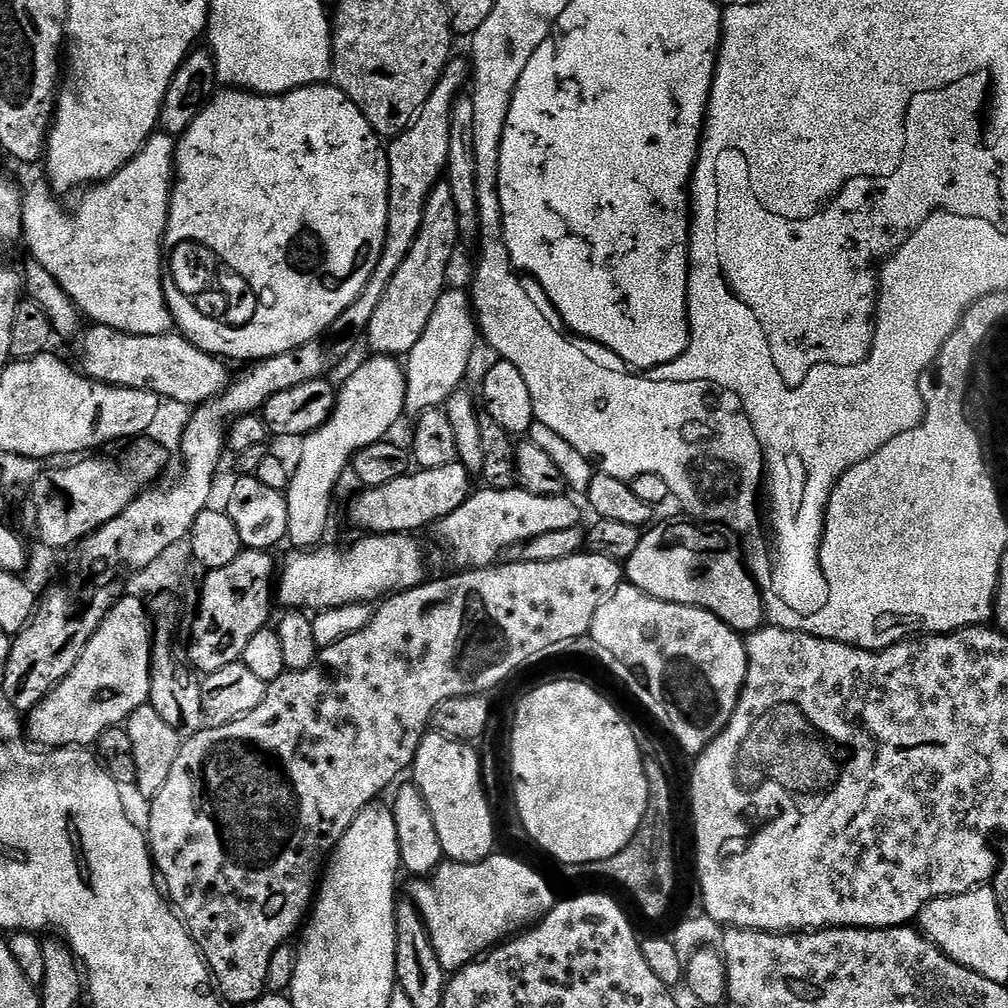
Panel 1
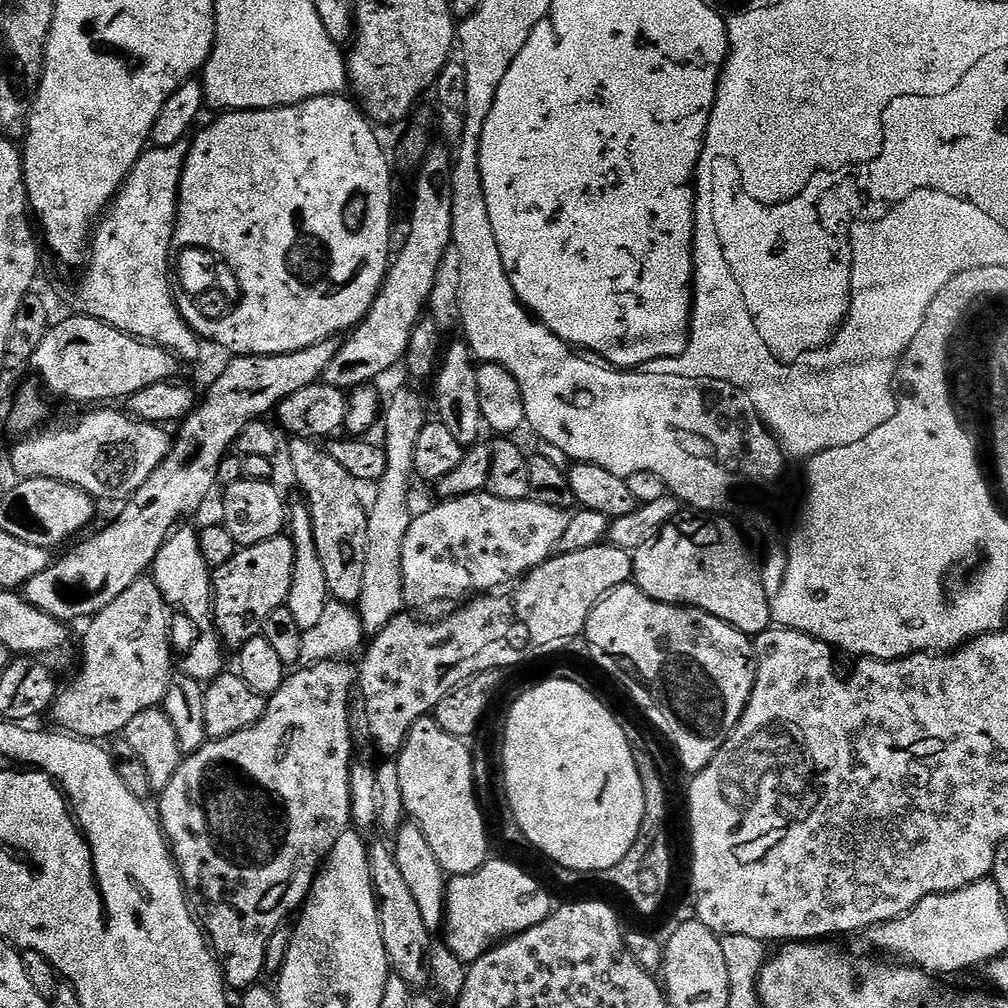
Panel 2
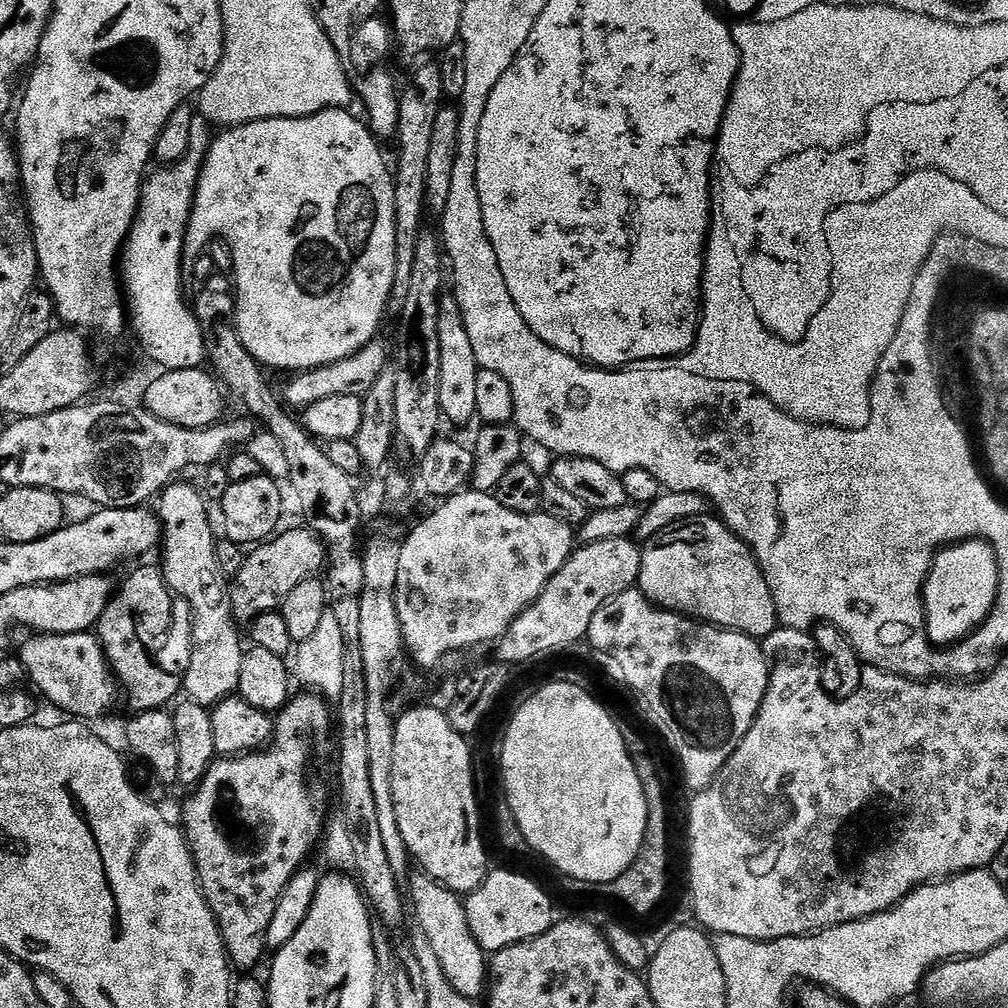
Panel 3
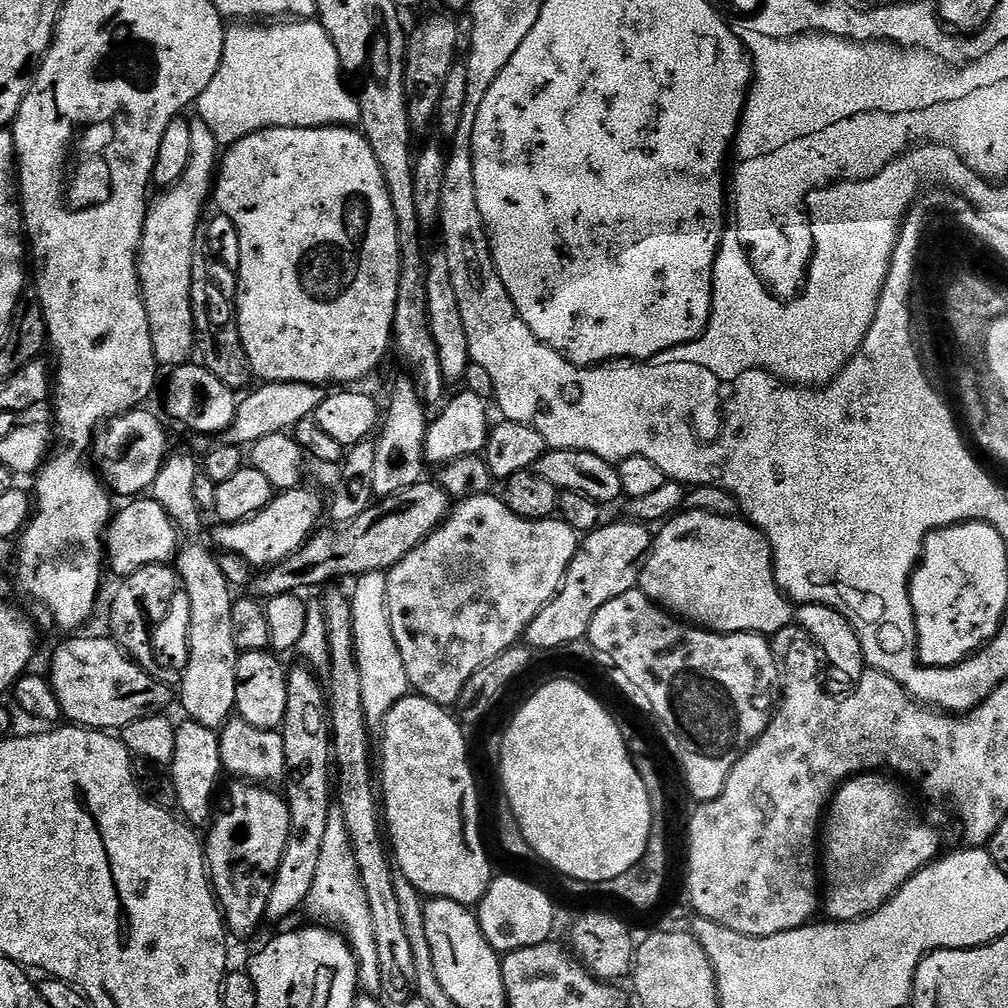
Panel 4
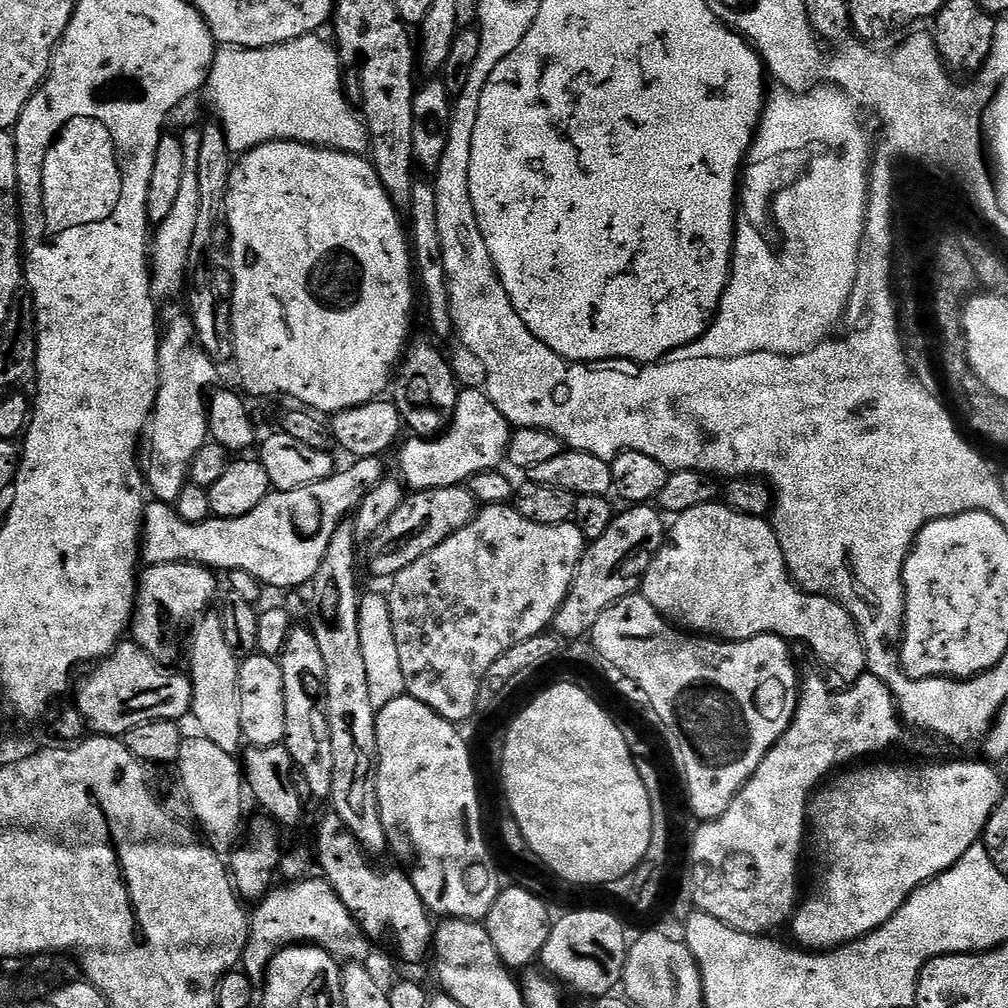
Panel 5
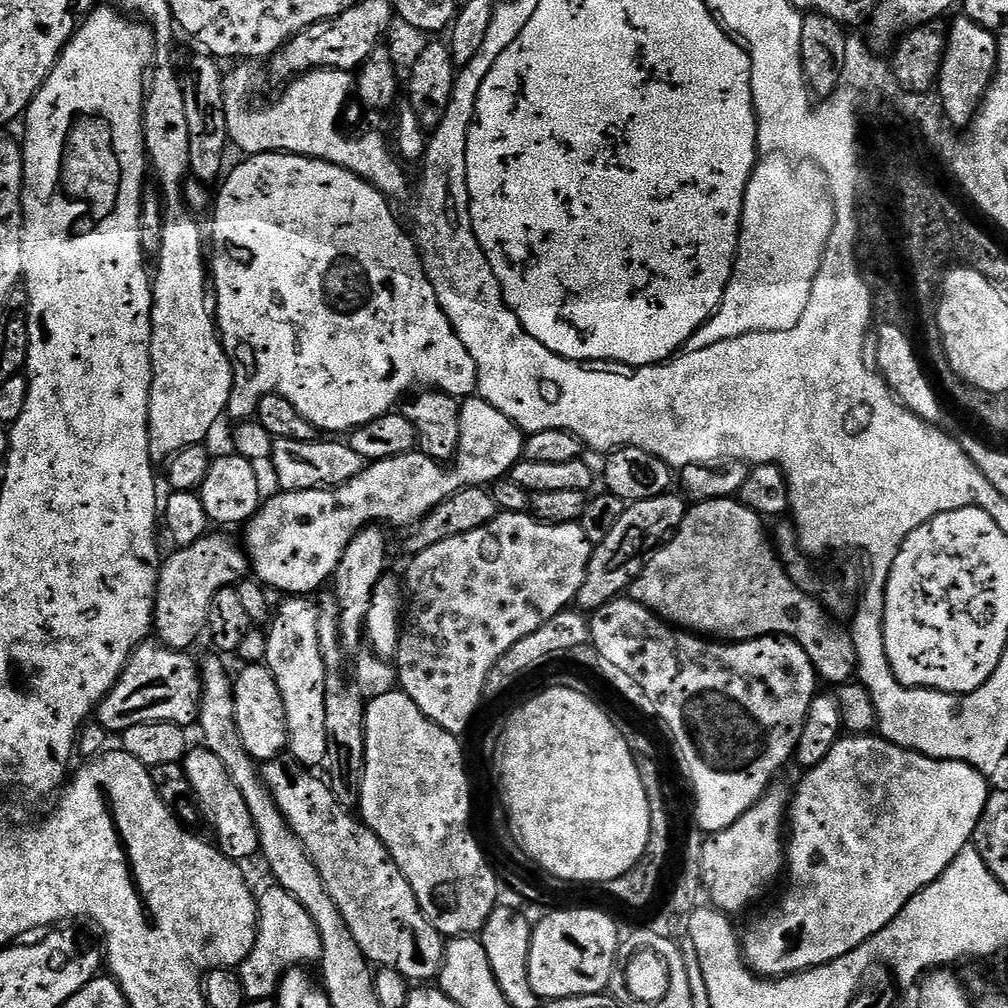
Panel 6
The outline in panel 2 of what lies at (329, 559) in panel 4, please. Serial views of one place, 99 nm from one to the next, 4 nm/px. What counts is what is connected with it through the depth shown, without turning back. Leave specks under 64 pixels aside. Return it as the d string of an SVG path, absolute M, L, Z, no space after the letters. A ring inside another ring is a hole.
M281 534L258 546L240 548L226 566L212 573L212 619L223 647L238 650L246 641L261 635L266 618L285 607L290 594L295 552L292 541Z

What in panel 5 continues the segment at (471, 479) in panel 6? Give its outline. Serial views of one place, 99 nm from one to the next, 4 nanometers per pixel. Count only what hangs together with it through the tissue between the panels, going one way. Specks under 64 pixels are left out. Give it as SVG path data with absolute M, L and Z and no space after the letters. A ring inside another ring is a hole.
M465 388L456 403L456 411L452 413L448 431L431 438L408 438L399 445L400 457L396 460L400 467L399 479L412 492L464 484L486 470L499 469L505 463L512 434L508 420L498 406L494 406L487 391ZM365 456L357 459L353 468L333 472L329 480L285 492L273 490L242 518L209 518L191 524L176 513L173 505L149 503L144 510L140 538L141 561L148 566L174 562L203 564L224 574L246 570L261 585L300 590L303 584L311 585L318 574L334 530L355 513L365 492L385 479L384 462L379 456Z

